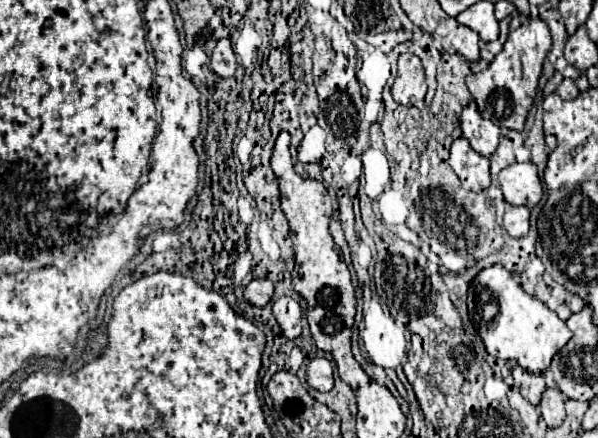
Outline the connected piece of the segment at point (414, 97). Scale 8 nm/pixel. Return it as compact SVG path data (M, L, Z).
M412 53L398 57L398 73L392 85L392 95L400 105L414 105L426 95L426 77L422 61Z

